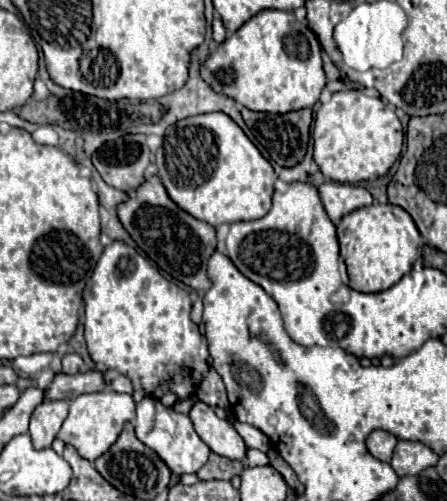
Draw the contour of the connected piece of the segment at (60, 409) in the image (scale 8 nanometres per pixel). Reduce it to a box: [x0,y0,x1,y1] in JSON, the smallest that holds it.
[30,400,68,450]

